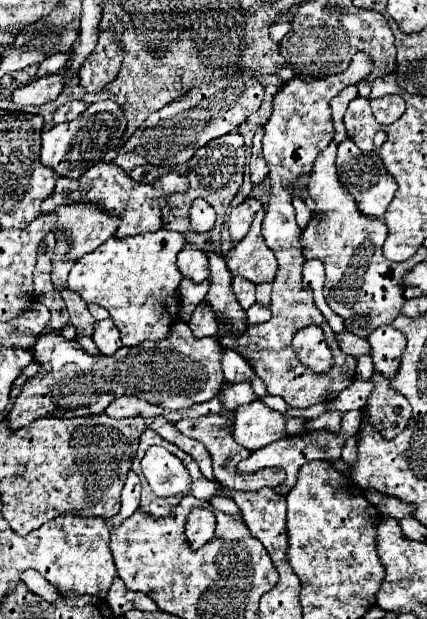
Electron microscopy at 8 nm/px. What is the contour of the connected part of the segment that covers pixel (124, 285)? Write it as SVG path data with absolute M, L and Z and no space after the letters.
M163 227L159 231L139 233L131 237L109 237L103 245L99 245L93 253L81 257L67 279L67 285L71 291L81 295L83 301L93 301L101 307L105 307L115 321L117 329L121 331L121 341L127 347L133 347L133 343L141 343L145 339L157 341L163 339L169 331L169 323L175 323L179 319L177 307L179 307L179 293L177 287L181 283L181 277L177 275L175 257L185 245L185 235L179 231L165 231Z

